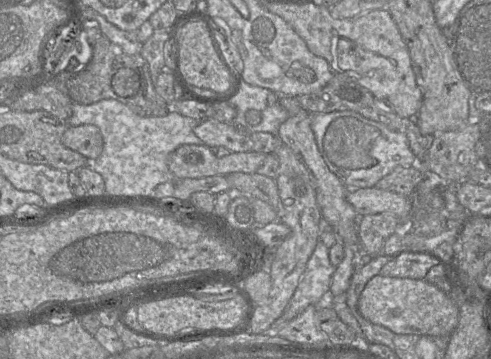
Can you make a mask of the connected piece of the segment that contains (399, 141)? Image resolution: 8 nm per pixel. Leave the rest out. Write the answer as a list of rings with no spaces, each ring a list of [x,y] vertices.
[[[350,111],[311,115],[311,129],[325,163],[347,189],[375,187],[377,182],[397,166],[417,165],[417,157],[404,134]]]

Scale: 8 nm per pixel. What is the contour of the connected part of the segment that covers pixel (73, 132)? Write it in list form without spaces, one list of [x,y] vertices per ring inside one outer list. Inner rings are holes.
[[[91,124],[69,126],[62,135],[61,142],[89,160],[98,158],[103,150],[101,131]]]

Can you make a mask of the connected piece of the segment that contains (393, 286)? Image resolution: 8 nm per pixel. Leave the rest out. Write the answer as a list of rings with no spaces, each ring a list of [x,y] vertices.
[[[372,277],[360,294],[357,309],[369,322],[395,334],[449,336],[459,321],[459,306],[446,293],[425,279]]]

